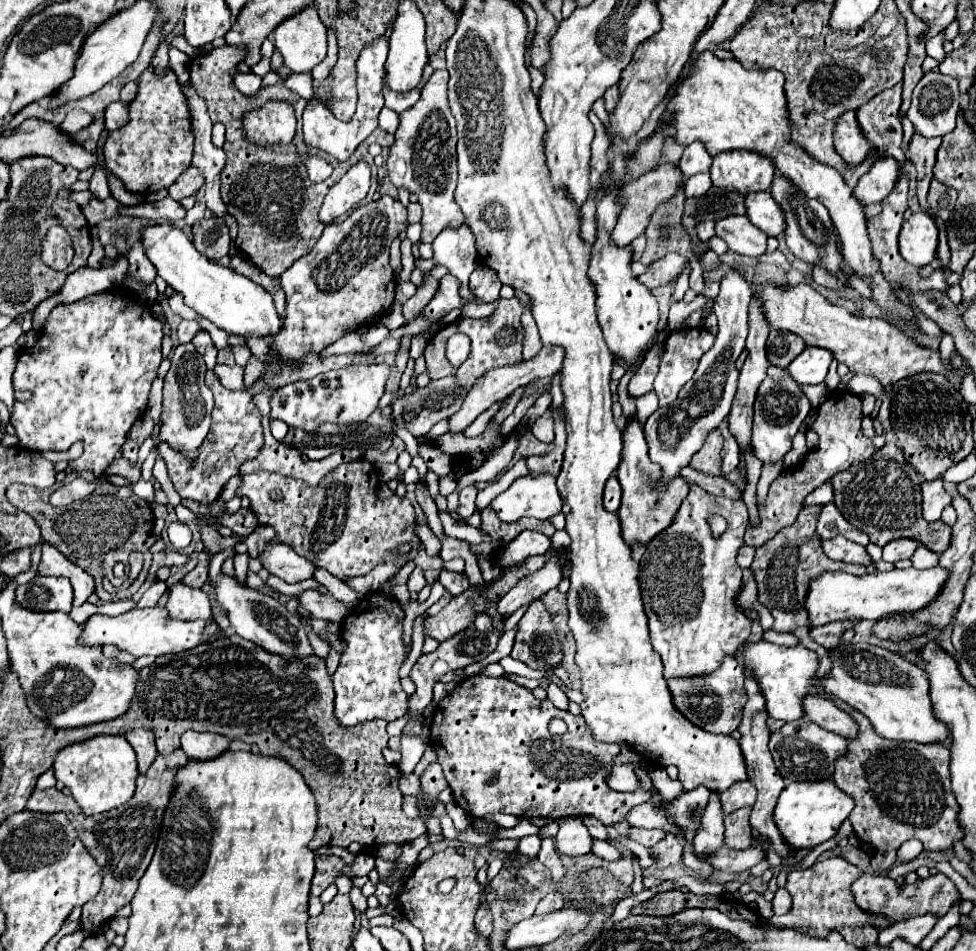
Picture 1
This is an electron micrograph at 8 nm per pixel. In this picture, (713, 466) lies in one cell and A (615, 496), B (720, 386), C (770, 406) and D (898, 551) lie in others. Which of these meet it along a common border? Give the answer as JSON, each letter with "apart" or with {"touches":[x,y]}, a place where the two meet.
{"A":"apart","B":{"touches":[703,445]},"C":"apart","D":"apart"}

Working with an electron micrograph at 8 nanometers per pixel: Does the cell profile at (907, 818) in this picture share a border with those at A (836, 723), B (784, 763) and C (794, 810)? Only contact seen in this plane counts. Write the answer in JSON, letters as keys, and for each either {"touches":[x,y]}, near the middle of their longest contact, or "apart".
{"A":{"touches":[849,715]},"B":{"touches":[837,757]},"C":{"touches":[847,793]}}

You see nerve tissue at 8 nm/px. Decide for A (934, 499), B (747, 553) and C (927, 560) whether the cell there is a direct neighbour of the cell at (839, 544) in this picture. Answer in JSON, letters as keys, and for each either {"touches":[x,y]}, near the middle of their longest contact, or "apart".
{"A":"apart","B":"apart","C":"apart"}

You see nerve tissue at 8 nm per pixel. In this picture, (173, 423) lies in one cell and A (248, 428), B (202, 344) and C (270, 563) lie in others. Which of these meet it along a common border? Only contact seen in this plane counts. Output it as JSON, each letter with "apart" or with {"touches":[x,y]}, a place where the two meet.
{"A":{"touches":[209,426]},"B":{"touches":[199,355]},"C":"apart"}

